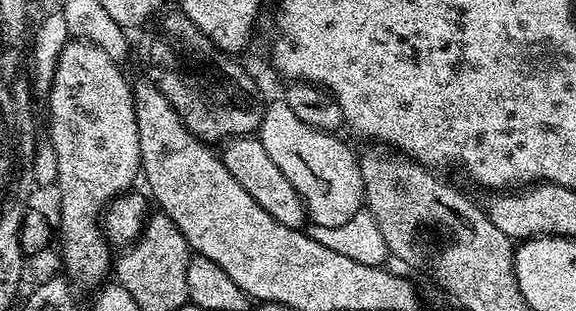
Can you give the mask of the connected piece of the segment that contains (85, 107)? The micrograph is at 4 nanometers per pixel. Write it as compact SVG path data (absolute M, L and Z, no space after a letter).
M79 39L69 40L64 45L62 55L59 56L58 67L55 68L54 83L51 84L51 93L46 99L48 105L48 121L50 129L50 137L48 137L49 144L54 147L54 153L58 155L58 175L56 176L55 188L60 189L60 225L58 221L58 237L64 240L64 269L63 272L67 274L73 282L79 283L81 281L84 285L92 285L96 287L105 280L104 277L109 276L110 270L114 265L113 254L108 254L108 245L110 246L109 238L105 236L102 228L102 210L108 202L115 199L119 193L129 192L133 188L132 185L141 176L142 170L140 167L140 151L141 144L138 140L138 125L136 106L133 104L132 85L130 81L124 77L120 71L121 66L114 62L101 48L94 47L88 41Z

